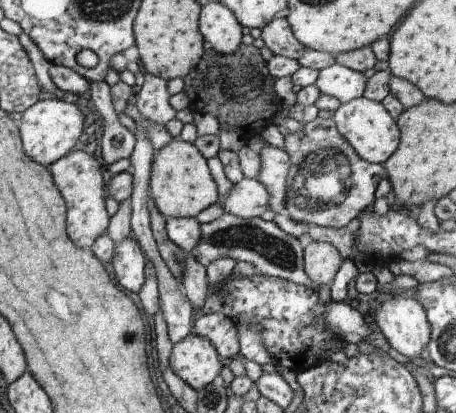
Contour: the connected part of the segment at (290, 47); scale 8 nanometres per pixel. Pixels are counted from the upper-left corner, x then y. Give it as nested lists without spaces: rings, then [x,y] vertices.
[[[272,20],[261,29],[262,39],[273,55],[299,60],[305,54],[306,47],[295,38],[288,20]]]

